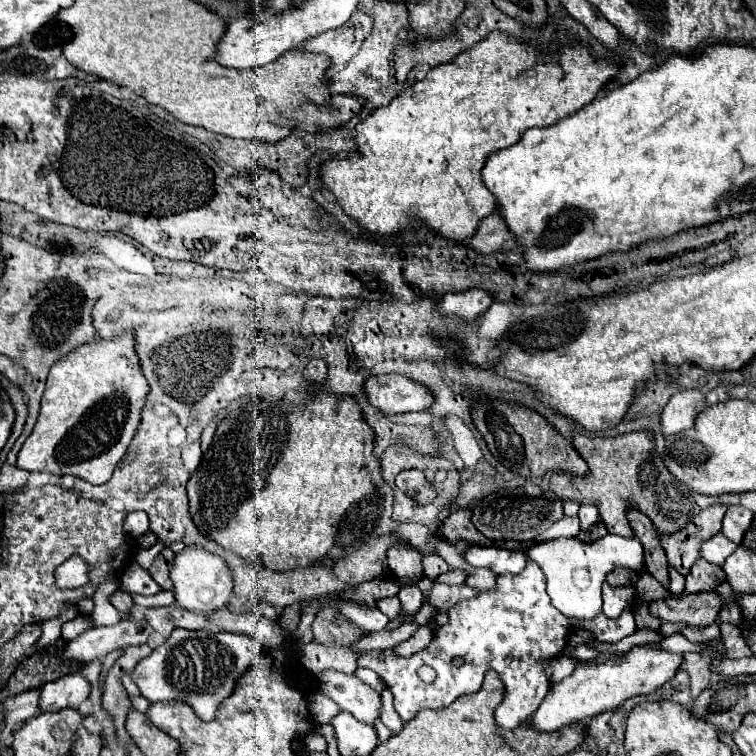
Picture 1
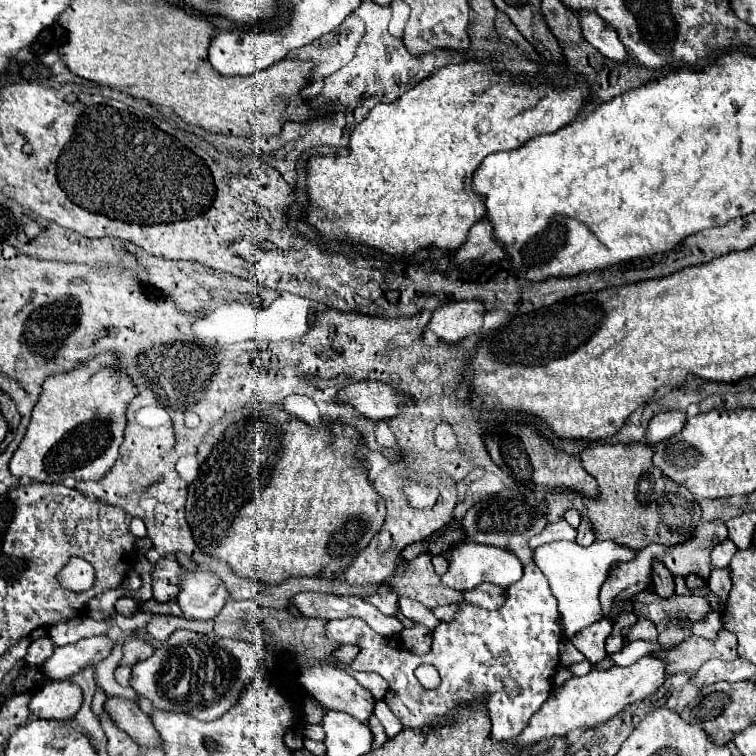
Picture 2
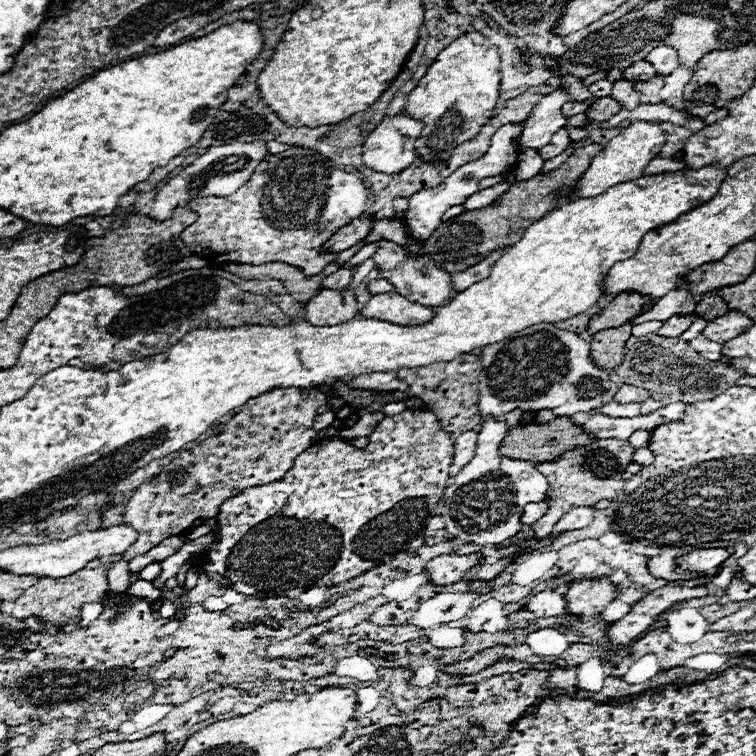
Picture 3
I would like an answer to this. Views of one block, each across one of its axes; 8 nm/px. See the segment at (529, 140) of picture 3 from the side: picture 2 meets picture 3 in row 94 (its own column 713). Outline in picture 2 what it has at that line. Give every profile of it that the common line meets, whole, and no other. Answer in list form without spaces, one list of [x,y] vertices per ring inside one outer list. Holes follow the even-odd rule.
[[[726,538],[724,542],[716,544],[716,548],[712,548],[710,552],[710,562],[712,562],[712,568],[726,568],[732,560],[732,556],[736,554],[738,548],[734,548],[734,542],[730,538]]]

